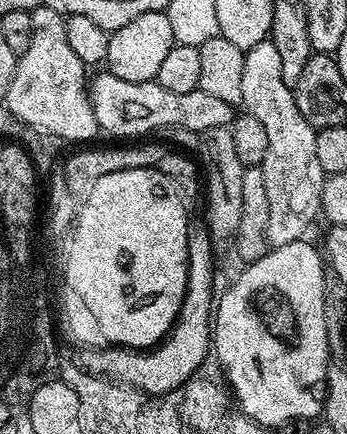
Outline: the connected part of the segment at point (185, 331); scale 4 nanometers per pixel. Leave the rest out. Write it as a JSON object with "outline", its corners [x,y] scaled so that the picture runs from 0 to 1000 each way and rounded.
{"outline":[[[553,509],[553,585],[542,590],[542,650],[524,689],[507,747],[484,763],[481,776],[415,813],[366,800],[331,804],[216,806],[213,832],[242,859],[297,869],[337,887],[372,887],[429,912],[464,912],[501,901],[548,876],[573,841],[605,811],[611,790],[611,742],[617,737],[617,675],[611,684],[611,565],[617,548],[599,528],[576,528],[573,509]]]}

